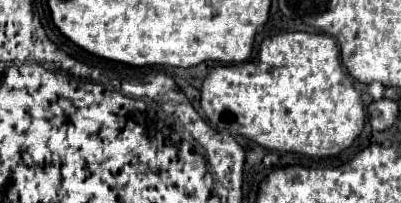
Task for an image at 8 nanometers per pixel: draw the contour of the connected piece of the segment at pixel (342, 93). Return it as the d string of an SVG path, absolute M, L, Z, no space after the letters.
M289 32L263 40L259 54L243 64L217 66L203 80L201 108L215 130L242 135L269 150L300 153L311 158L347 150L365 128L365 106L339 60L339 46L327 34Z

